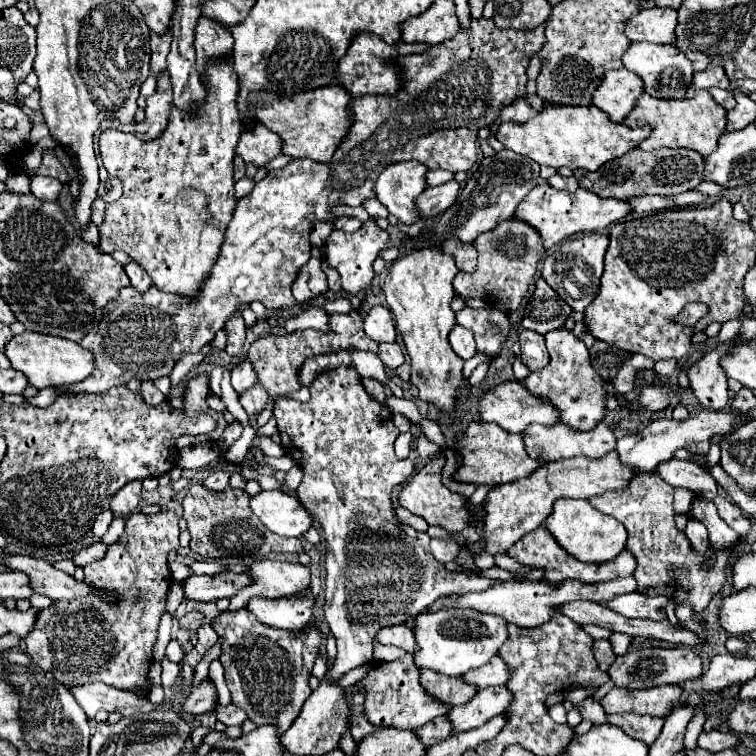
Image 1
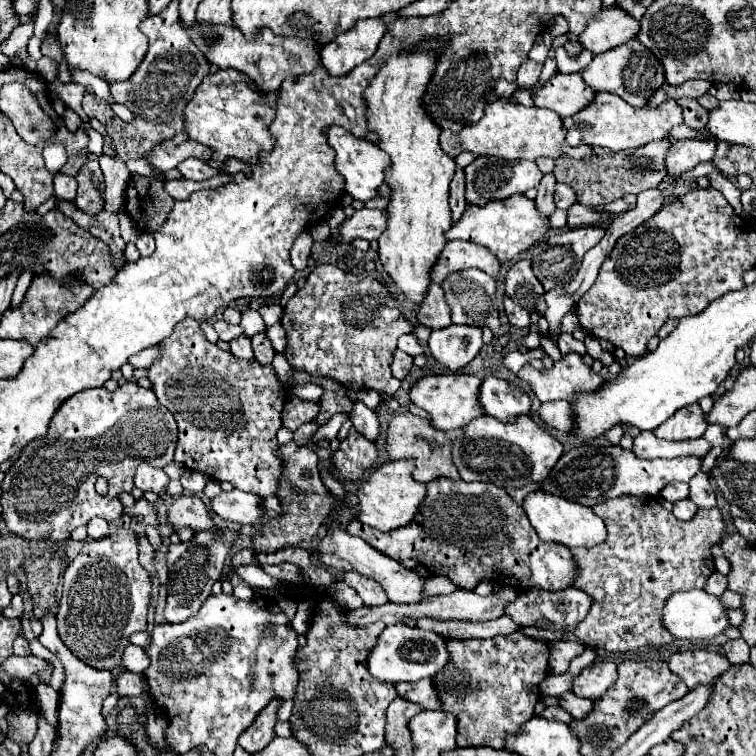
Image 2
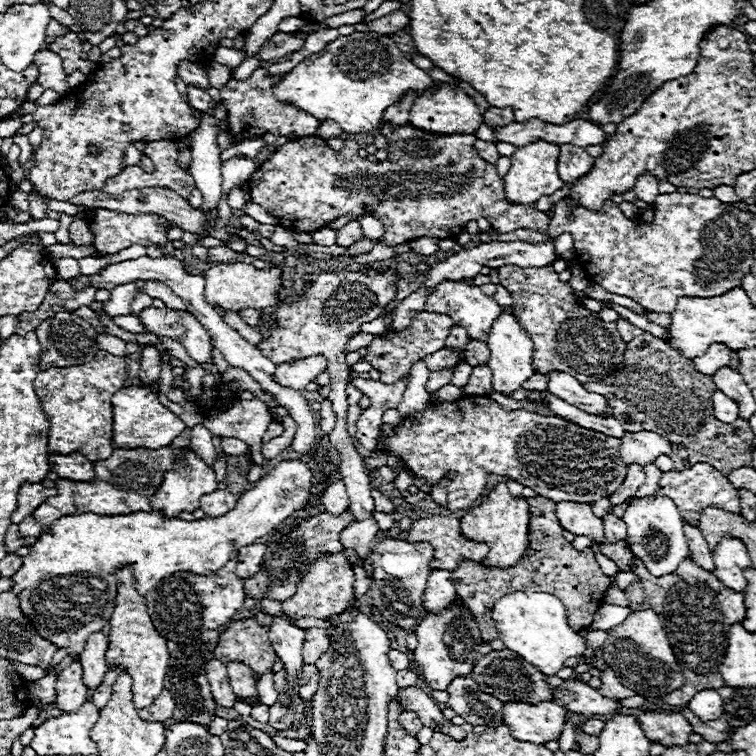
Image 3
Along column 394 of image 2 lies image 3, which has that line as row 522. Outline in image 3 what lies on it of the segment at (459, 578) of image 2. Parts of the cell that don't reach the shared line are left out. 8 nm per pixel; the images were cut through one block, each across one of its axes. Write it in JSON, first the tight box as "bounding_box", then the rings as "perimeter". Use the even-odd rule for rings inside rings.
{"bounding_box":[452,496,612,640],"perimeter":[[[544,496],[528,498],[530,508],[530,546],[526,556],[510,568],[490,568],[482,562],[462,560],[456,570],[452,570],[454,586],[458,596],[464,598],[466,604],[470,604],[470,610],[474,614],[474,620],[478,622],[482,640],[494,640],[498,638],[496,626],[492,620],[492,608],[494,602],[504,596],[506,592],[550,592],[552,596],[558,596],[566,608],[566,616],[570,620],[572,628],[588,628],[592,624],[594,612],[600,608],[604,592],[612,584],[612,576],[606,576],[602,568],[598,566],[594,552],[590,548],[578,552],[568,540],[562,538],[562,526],[556,516],[554,502]]]}

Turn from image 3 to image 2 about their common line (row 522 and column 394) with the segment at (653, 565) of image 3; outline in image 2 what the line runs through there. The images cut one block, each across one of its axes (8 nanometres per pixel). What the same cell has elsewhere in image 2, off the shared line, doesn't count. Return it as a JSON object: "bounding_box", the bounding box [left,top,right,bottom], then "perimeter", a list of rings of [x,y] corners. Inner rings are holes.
{"bounding_box":[366,624,448,684],"perimeter":[[[406,624],[386,626],[378,636],[376,646],[370,650],[366,658],[368,672],[380,682],[390,682],[390,684],[416,682],[422,678],[430,678],[434,672],[442,670],[446,662],[448,662],[448,650],[440,634],[426,632],[420,628],[410,628]]]}

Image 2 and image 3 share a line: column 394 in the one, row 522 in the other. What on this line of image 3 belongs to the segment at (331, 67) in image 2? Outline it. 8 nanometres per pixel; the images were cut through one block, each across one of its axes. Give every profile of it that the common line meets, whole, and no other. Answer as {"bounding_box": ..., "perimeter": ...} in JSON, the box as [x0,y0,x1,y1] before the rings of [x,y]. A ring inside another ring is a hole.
{"bounding_box":[12,482,56,524],"perimeter":[[[40,482],[38,484],[22,484],[22,488],[18,492],[18,508],[12,516],[12,522],[20,524],[26,516],[30,516],[42,502],[46,502],[54,494],[56,494],[56,488],[44,488]]]}

